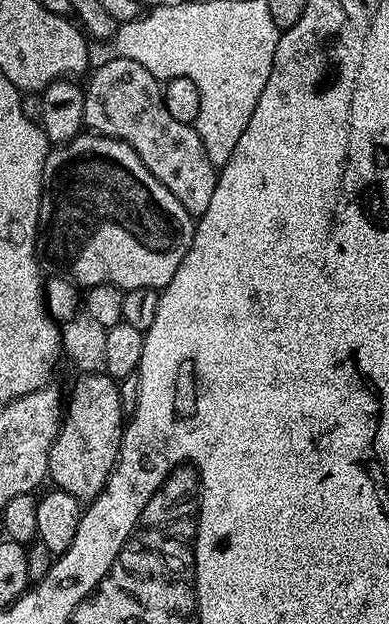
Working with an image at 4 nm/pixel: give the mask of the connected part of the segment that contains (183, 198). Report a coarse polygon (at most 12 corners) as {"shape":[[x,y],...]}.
{"shape":[[110,56],[88,75],[85,126],[135,148],[199,216],[218,167],[159,79]]}

